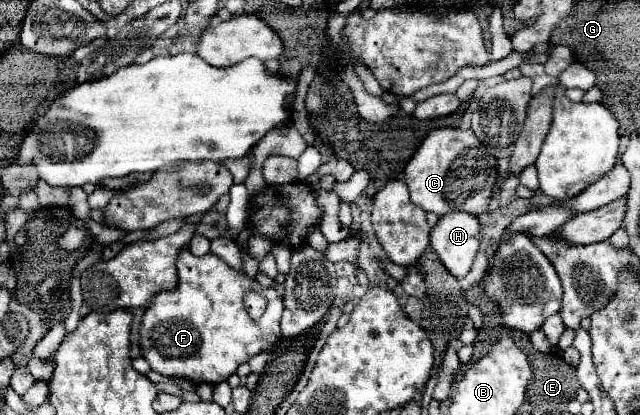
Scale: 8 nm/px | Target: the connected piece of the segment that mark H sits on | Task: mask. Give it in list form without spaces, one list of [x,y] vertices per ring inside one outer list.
[[[450,212],[440,216],[430,232],[430,244],[452,276],[464,278],[482,244],[482,230],[476,216]]]

